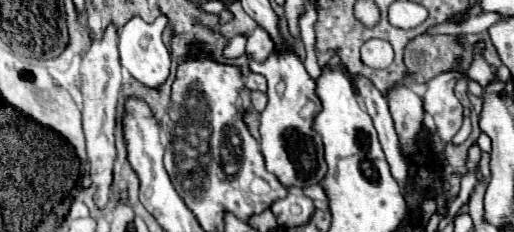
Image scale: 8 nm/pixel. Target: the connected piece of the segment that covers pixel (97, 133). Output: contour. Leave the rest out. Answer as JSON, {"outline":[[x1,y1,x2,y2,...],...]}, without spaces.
{"outline":[[112,23,106,27,106,31,102,31,102,37,94,39,94,35,90,35,88,49,80,59,80,77,82,77,82,95,84,95,82,119,84,119,84,133,86,133,86,147,88,147,88,157,92,165,92,183,96,187,94,199,102,207,108,201,110,183,112,183,112,165,116,159,116,147,114,147,116,105,122,89,118,33]]}

